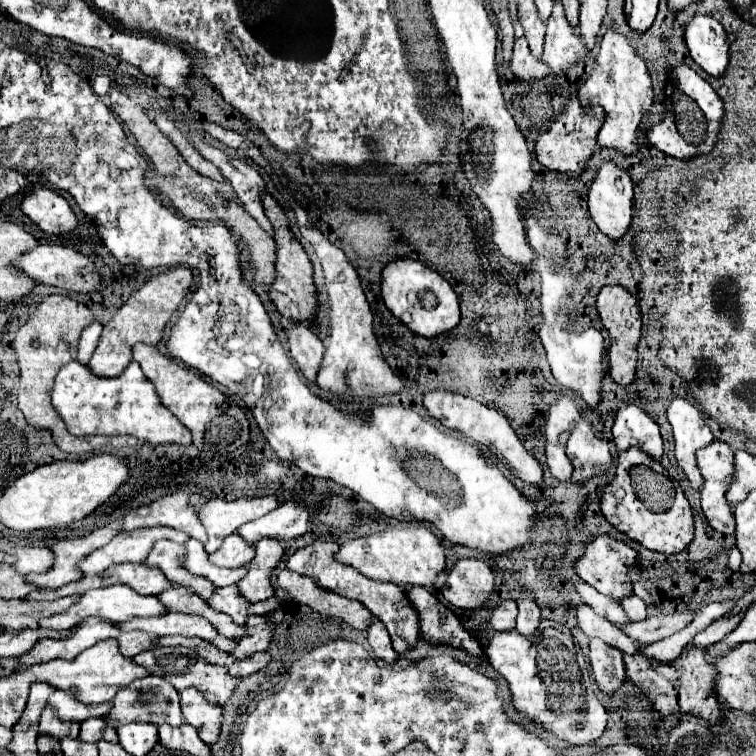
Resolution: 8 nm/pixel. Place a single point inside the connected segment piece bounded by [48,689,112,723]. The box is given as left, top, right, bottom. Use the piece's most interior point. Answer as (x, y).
(65, 703)

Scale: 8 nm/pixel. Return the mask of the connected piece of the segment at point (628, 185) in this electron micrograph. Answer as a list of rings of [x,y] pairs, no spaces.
[[[604,163],[596,173],[594,183],[590,185],[588,193],[588,209],[590,217],[598,225],[598,229],[612,241],[620,241],[624,233],[630,229],[632,209],[634,209],[634,193],[632,193],[632,179],[624,169],[614,163]]]

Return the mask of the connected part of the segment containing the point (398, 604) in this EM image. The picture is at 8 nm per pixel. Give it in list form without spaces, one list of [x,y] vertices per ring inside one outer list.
[[[316,539],[312,545],[298,549],[294,555],[288,557],[286,565],[290,571],[296,571],[300,575],[310,577],[318,587],[338,593],[342,597],[348,599],[358,599],[374,617],[378,617],[392,639],[392,647],[402,655],[406,649],[412,649],[418,645],[420,641],[420,621],[418,621],[418,613],[412,607],[412,603],[408,601],[406,593],[402,587],[394,585],[394,583],[382,583],[382,581],[372,581],[368,577],[364,577],[362,573],[358,573],[354,567],[342,565],[334,559],[334,551],[338,551],[338,543],[336,541],[320,541]]]

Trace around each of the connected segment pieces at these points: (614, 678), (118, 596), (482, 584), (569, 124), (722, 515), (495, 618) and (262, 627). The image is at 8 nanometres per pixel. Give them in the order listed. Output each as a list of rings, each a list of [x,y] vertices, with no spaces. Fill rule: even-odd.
[[[592,639],[588,657],[592,663],[594,681],[600,687],[600,691],[606,695],[616,693],[622,687],[622,683],[626,681],[622,653],[618,653],[618,649],[606,645],[604,641]]]
[[[110,585],[110,587],[104,587],[104,589],[92,589],[90,593],[84,593],[80,597],[80,601],[74,603],[68,611],[46,617],[46,619],[40,621],[40,625],[48,627],[48,629],[64,631],[64,629],[72,629],[74,625],[78,625],[86,617],[98,617],[98,619],[122,623],[122,621],[128,621],[132,617],[154,617],[154,615],[164,615],[164,613],[168,613],[168,609],[158,597],[144,597],[144,595],[136,593],[134,589],[130,589],[130,585]]]
[[[460,559],[452,571],[442,595],[458,609],[480,609],[494,593],[494,573],[480,559]]]
[[[576,95],[570,97],[570,105],[566,113],[562,113],[550,127],[550,131],[542,133],[536,141],[536,159],[548,167],[550,171],[564,173],[572,179],[580,177],[586,169],[588,159],[594,155],[596,149],[596,135],[602,127],[602,109],[600,107],[582,107]]]
[[[714,441],[714,445],[698,451],[698,467],[704,477],[704,487],[700,491],[704,515],[716,531],[732,535],[736,529],[734,513],[724,495],[734,477],[734,451],[730,445]]]
[[[502,601],[492,611],[492,627],[494,631],[514,631],[516,629],[516,601]]]
[[[252,615],[246,621],[246,637],[238,641],[238,649],[232,651],[234,657],[252,657],[256,651],[266,651],[272,635],[274,635],[274,623],[268,615]]]

